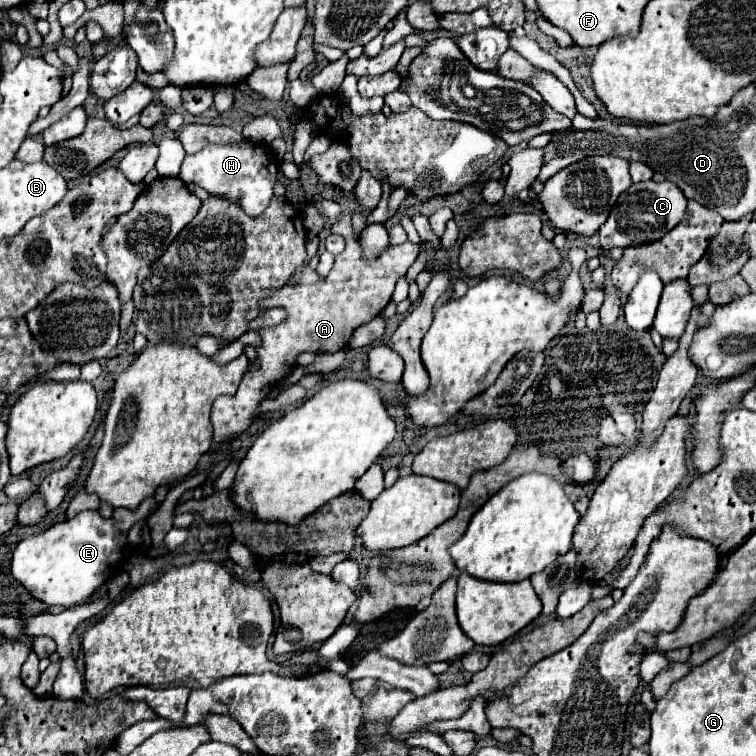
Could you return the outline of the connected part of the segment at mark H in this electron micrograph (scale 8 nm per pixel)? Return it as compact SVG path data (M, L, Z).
M250 141L234 145L208 145L194 155L186 155L180 169L180 179L186 185L194 183L214 197L226 197L228 201L238 203L248 217L260 217L270 203L270 197L274 195L276 175L278 163L272 151L268 159L268 151L262 145L252 145Z

